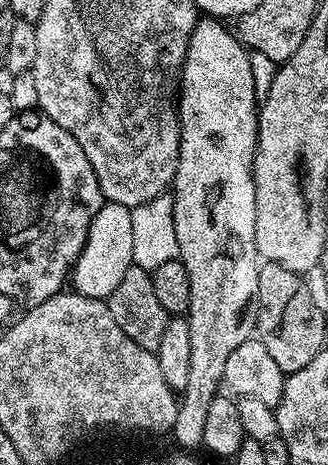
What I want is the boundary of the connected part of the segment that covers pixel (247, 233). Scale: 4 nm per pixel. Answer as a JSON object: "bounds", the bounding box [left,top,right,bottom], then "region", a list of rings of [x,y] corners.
{"bounds":[171,17,259,449],"region":[[[212,17],[198,18],[195,29],[189,38],[185,64],[181,66],[181,78],[179,80],[179,98],[177,100],[177,119],[181,122],[181,140],[179,141],[179,165],[175,169],[175,177],[171,194],[173,197],[173,216],[175,217],[175,237],[179,240],[179,258],[187,269],[187,277],[191,281],[191,305],[187,312],[189,328],[191,329],[191,362],[187,389],[179,393],[177,412],[175,413],[175,425],[171,432],[171,438],[178,443],[181,449],[197,449],[203,444],[204,422],[207,421],[207,405],[211,405],[213,399],[218,398],[225,382],[225,370],[227,360],[231,353],[243,345],[243,341],[254,338],[255,315],[251,308],[254,306],[257,290],[259,289],[259,256],[255,245],[255,181],[253,180],[253,154],[257,148],[257,113],[259,100],[255,89],[255,77],[251,77],[251,55],[244,43],[237,38],[232,30],[229,31],[224,22]]]}

